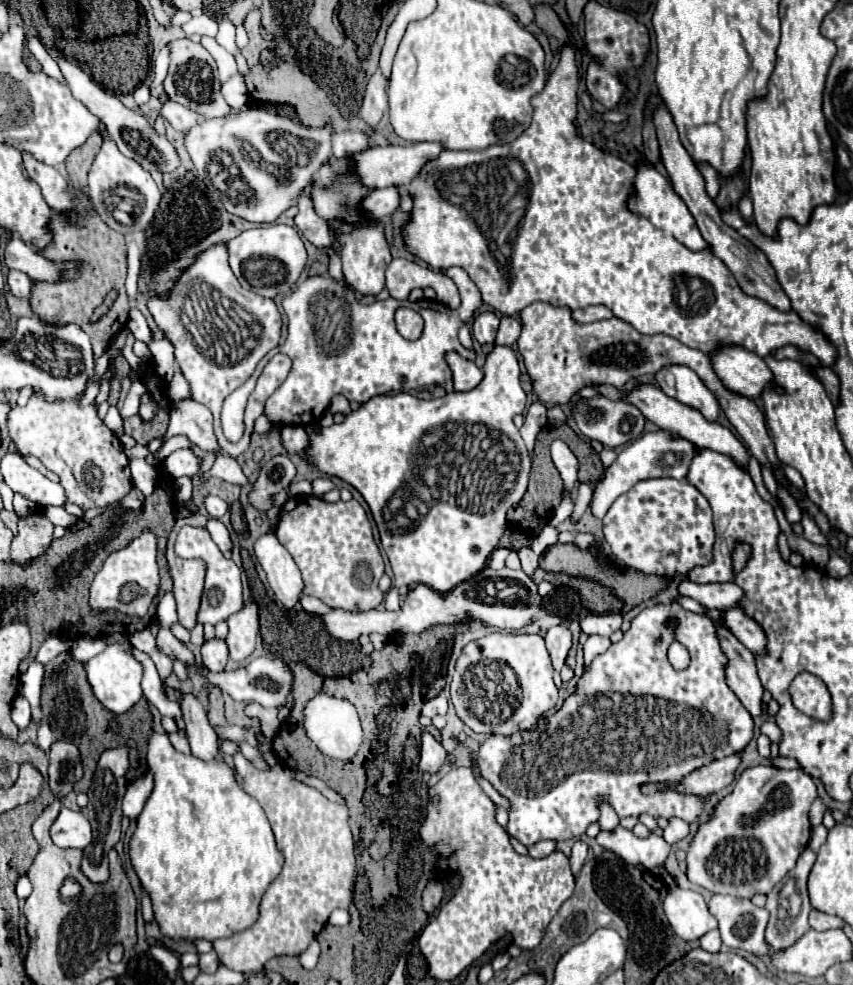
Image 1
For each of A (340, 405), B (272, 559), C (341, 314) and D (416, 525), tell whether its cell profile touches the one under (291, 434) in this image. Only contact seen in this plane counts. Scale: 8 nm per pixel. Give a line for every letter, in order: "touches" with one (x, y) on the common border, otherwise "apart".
A: apart
B: apart
C: touches (294, 424)
D: touches (307, 440)

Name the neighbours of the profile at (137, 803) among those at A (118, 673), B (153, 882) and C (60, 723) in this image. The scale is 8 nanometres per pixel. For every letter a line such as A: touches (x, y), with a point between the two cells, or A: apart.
A: apart
B: touches (149, 794)
C: touches (138, 775)

